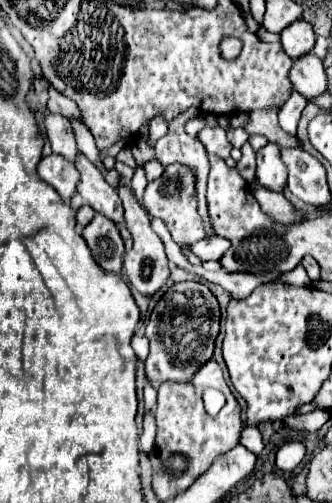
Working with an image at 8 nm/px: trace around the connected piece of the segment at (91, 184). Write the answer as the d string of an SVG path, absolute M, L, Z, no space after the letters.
M80 154L80 162L76 162L76 166L80 170L78 192L82 194L84 202L90 204L98 214L124 224L124 208L116 190L104 180L96 166L88 158L84 158L84 154Z

